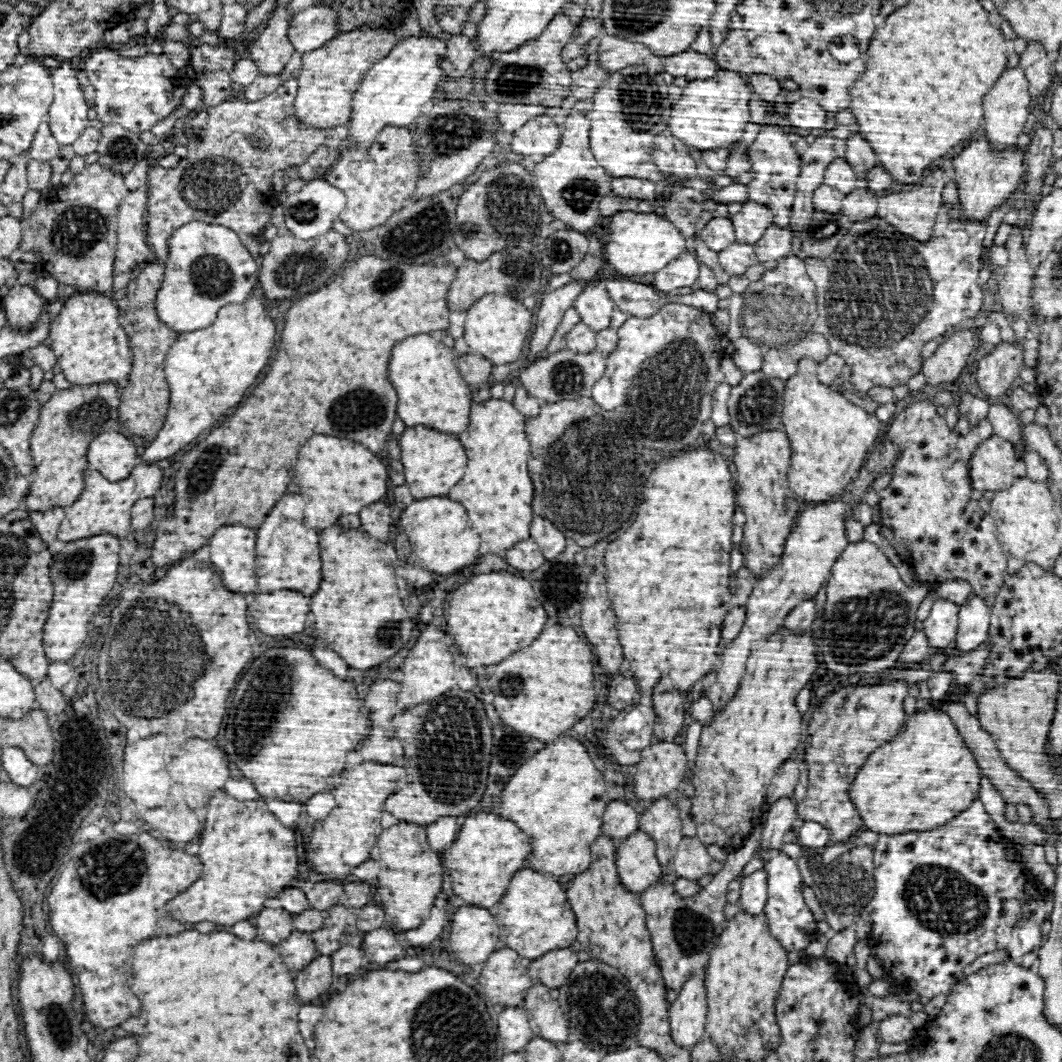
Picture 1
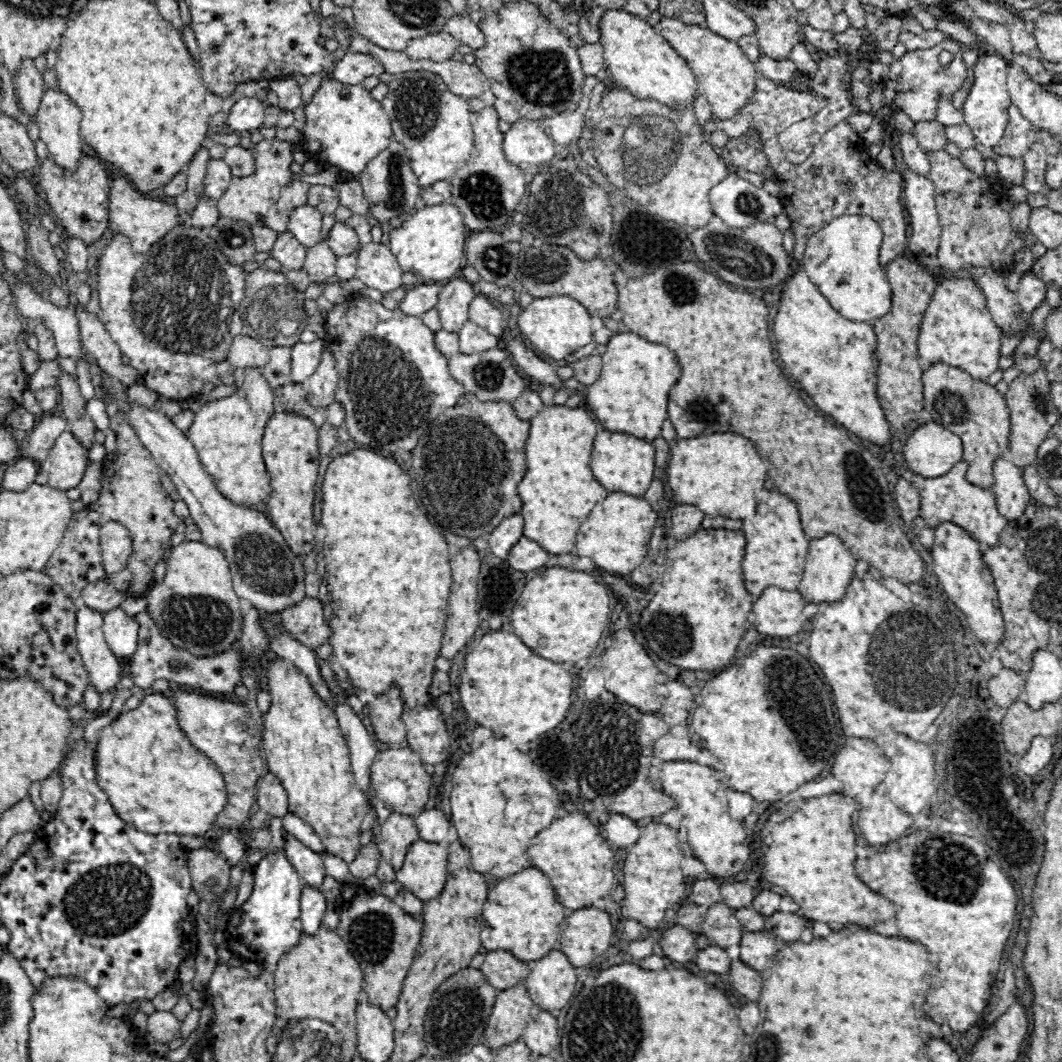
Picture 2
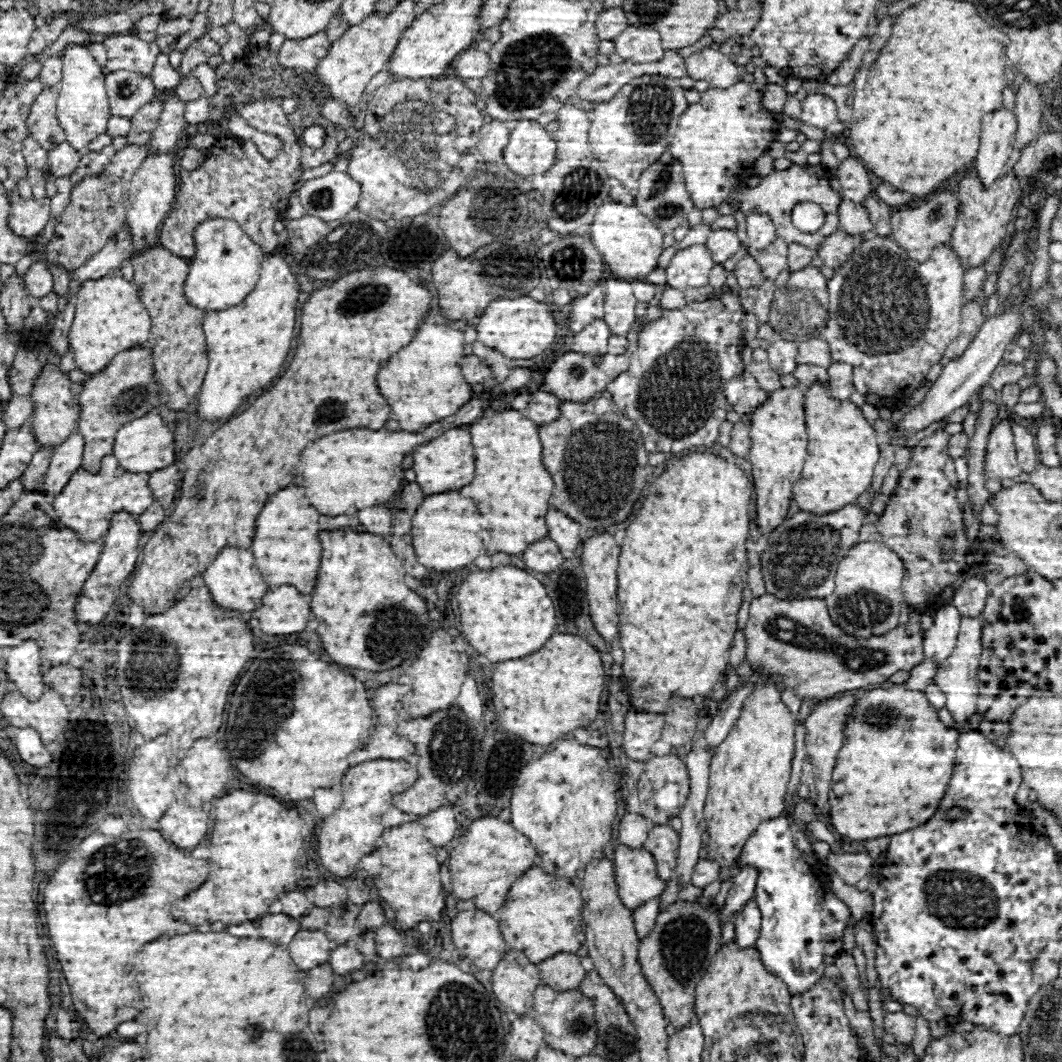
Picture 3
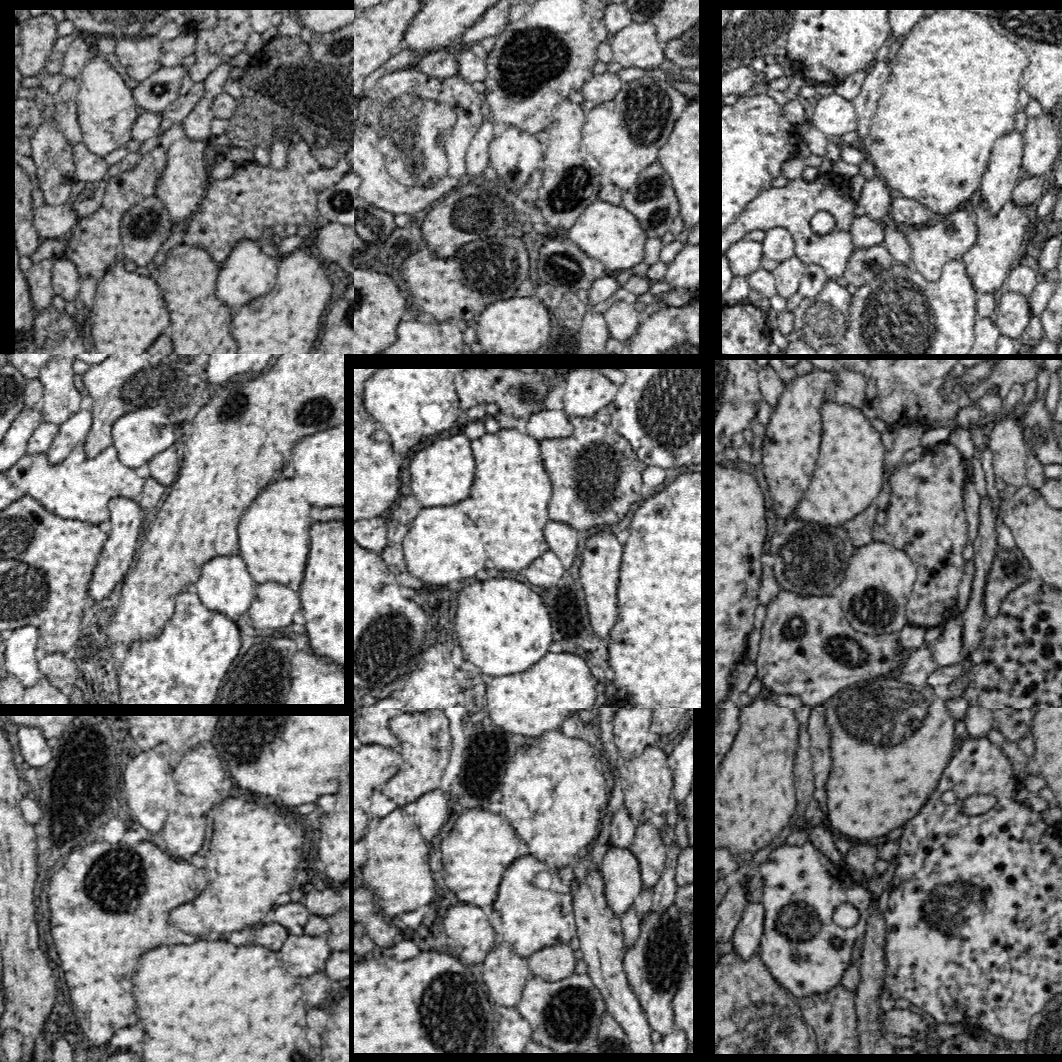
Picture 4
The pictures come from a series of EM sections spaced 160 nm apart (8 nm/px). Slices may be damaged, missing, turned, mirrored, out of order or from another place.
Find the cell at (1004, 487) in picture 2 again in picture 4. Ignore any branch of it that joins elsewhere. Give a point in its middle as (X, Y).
(75, 431)

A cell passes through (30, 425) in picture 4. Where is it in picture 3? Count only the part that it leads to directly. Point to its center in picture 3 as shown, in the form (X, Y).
(19, 446)

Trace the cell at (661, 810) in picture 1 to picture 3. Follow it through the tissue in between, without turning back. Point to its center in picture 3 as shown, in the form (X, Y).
(663, 841)

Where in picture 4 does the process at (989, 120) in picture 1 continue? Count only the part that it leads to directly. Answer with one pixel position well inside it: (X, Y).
(1007, 160)

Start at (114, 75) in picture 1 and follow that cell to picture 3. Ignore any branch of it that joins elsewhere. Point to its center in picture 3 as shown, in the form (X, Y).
(125, 52)

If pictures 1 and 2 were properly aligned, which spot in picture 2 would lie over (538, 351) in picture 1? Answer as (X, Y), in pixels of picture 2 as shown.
(523, 351)

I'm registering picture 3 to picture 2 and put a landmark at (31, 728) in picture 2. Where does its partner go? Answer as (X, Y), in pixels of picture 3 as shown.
(1030, 728)

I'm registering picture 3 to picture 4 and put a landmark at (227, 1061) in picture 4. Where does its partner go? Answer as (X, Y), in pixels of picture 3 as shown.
(233, 1053)

